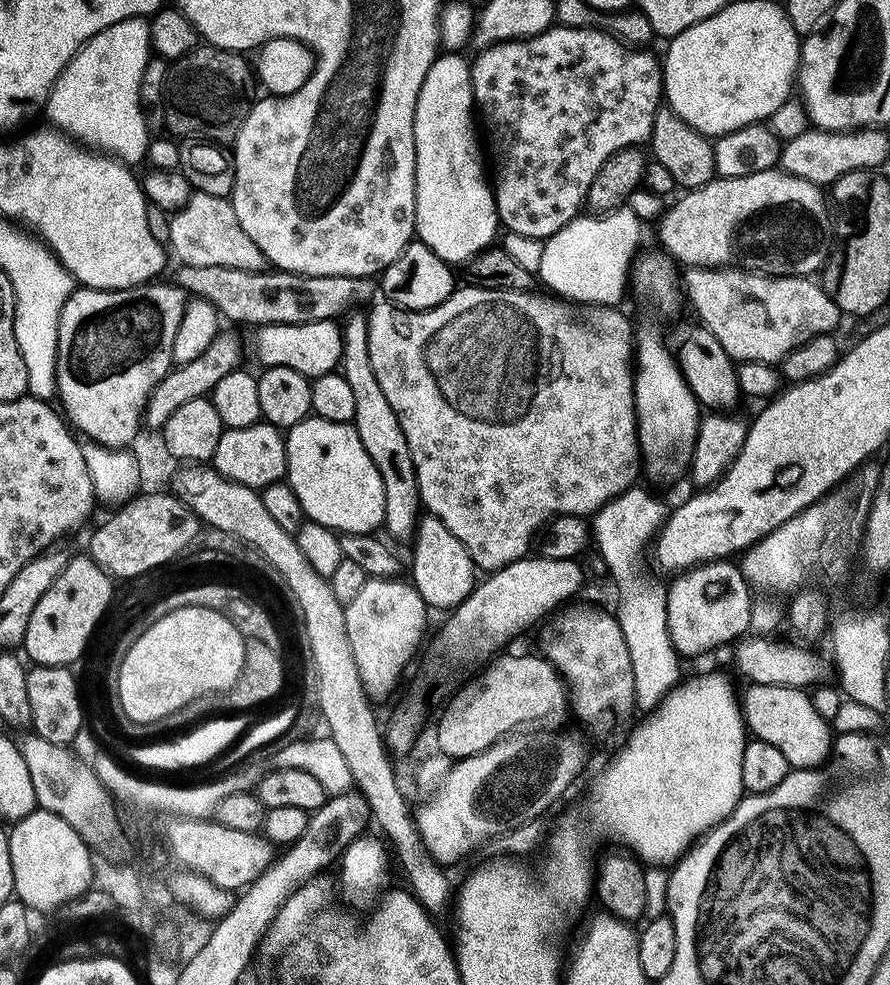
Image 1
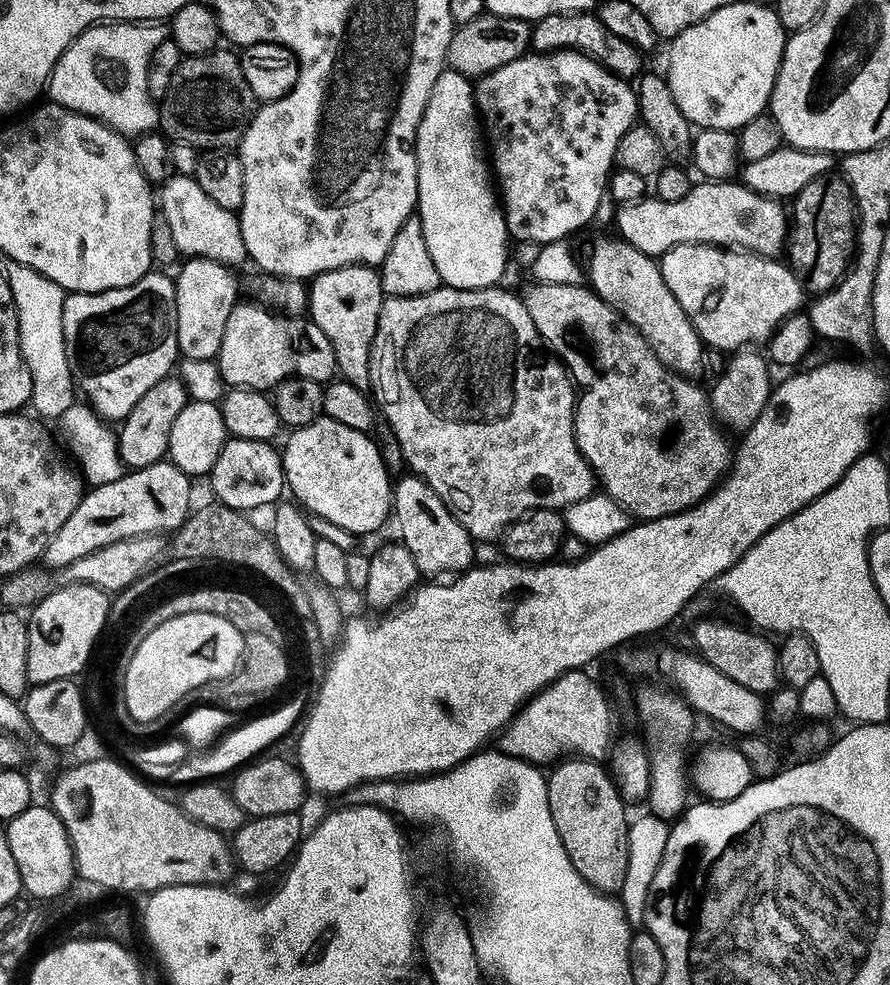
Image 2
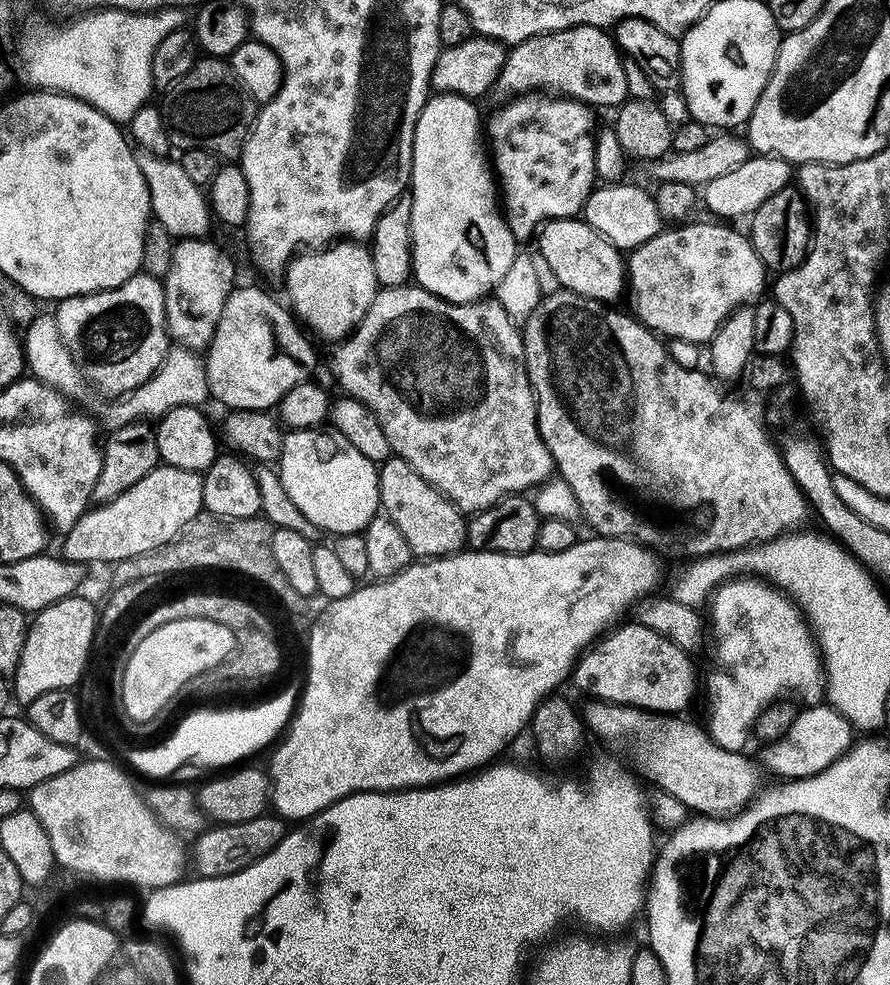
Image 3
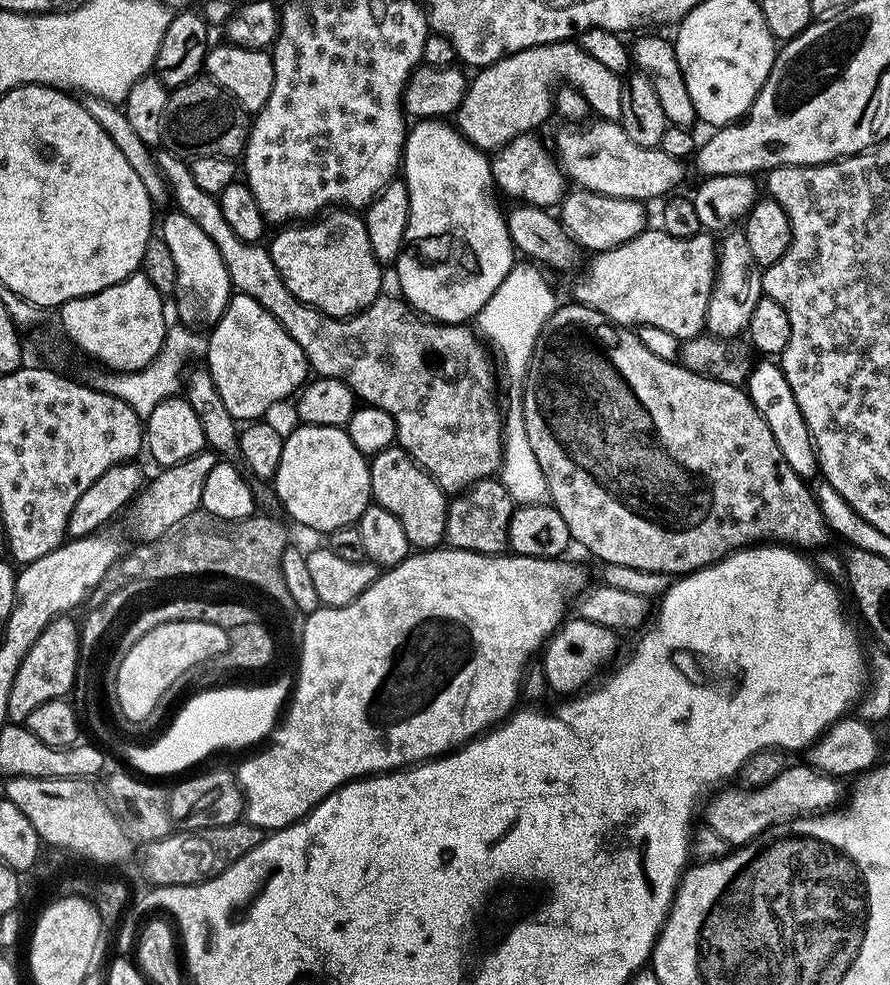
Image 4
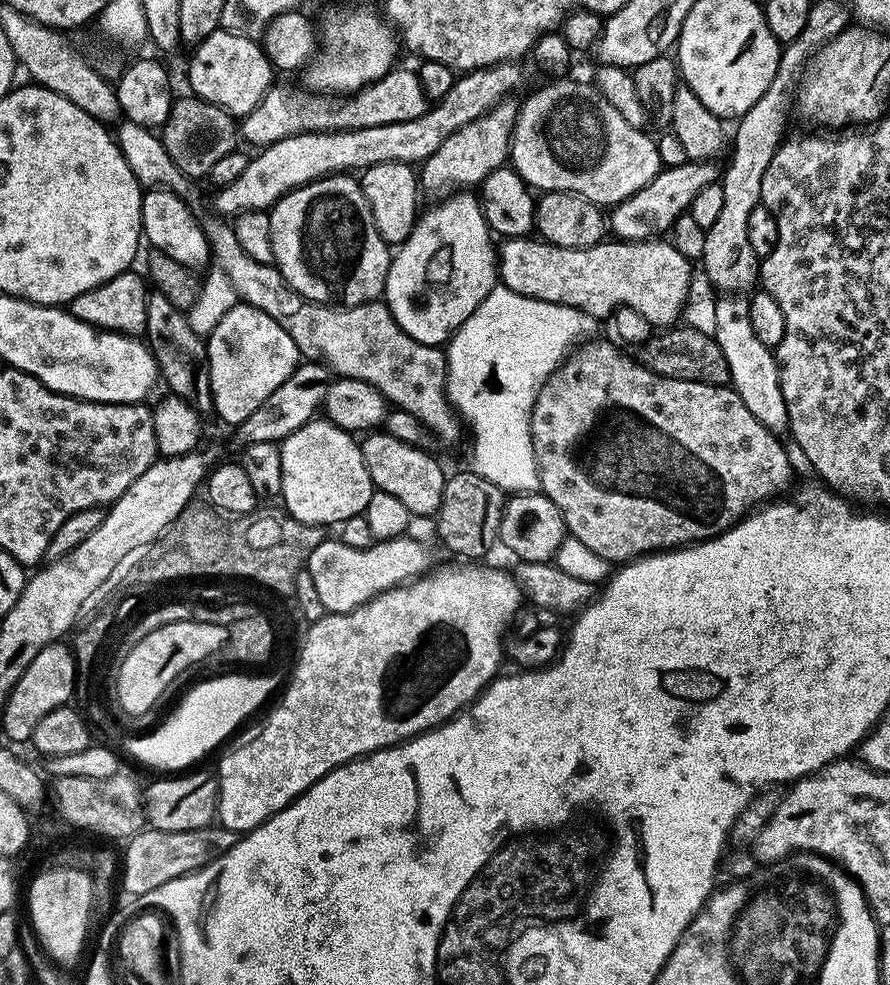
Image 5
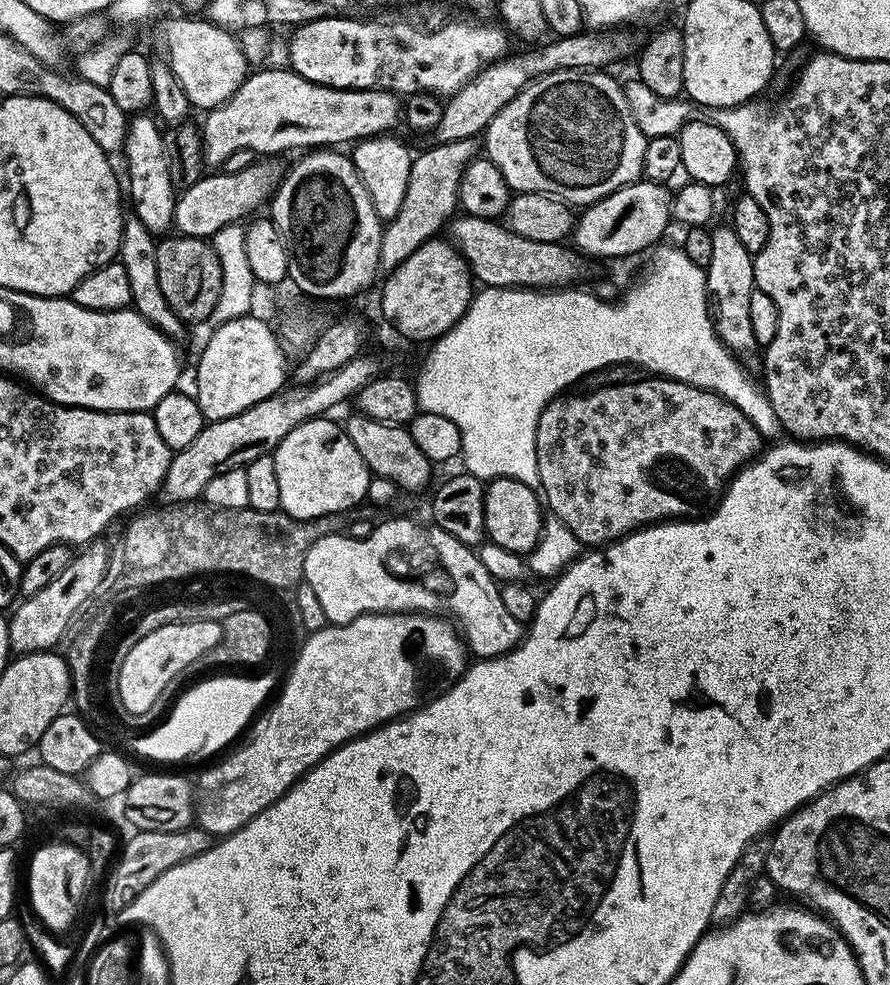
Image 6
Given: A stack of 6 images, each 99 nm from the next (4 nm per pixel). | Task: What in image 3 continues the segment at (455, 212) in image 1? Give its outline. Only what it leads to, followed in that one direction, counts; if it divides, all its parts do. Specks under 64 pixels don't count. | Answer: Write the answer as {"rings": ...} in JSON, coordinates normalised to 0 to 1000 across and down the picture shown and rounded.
{"rings":[[[497,93],[482,96],[463,141],[463,234],[461,237],[461,272],[471,288],[487,301],[507,308],[543,305],[569,282],[569,274],[582,259],[582,245],[571,231],[560,206],[560,187],[551,170],[546,142],[542,137],[542,118],[525,97]]]}

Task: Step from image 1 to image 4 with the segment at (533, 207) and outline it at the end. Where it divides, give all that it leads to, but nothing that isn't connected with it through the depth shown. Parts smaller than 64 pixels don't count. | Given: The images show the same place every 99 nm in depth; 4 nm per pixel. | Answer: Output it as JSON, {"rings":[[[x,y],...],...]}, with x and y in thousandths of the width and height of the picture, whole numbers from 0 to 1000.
{"rings":[[[602,136],[580,138],[552,159],[551,165],[556,190],[571,199],[581,199],[581,204],[616,213],[628,208],[636,198],[636,176],[621,151],[617,147],[615,150]]]}

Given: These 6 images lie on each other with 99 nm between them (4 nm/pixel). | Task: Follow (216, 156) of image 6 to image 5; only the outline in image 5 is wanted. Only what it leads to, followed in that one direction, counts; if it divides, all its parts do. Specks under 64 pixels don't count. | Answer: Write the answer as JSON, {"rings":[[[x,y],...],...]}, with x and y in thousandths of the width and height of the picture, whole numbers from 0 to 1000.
{"rings":[[[442,68],[429,79],[419,85],[390,96],[381,106],[381,101],[367,99],[362,95],[345,95],[328,89],[307,87],[300,95],[285,108],[281,117],[273,119],[267,126],[267,134],[283,146],[289,148],[310,145],[322,138],[335,138],[339,134],[365,134],[367,132],[390,132],[392,130],[415,130],[416,128],[434,128],[443,124],[461,124],[461,120],[470,120],[483,109],[483,103],[472,86],[471,76],[458,69]]]}

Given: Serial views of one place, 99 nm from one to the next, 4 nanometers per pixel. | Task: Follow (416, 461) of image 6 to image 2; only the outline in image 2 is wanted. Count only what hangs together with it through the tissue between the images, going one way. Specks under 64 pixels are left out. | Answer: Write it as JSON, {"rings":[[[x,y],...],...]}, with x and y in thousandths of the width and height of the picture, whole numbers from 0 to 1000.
{"rings":[[[454,481],[448,488],[444,488],[440,496],[439,523],[445,528],[445,536],[449,539],[448,551],[465,566],[470,579],[478,586],[494,587],[498,581],[520,583],[531,576],[536,553],[530,543],[501,518],[497,506],[483,497],[483,493],[472,483]]]}

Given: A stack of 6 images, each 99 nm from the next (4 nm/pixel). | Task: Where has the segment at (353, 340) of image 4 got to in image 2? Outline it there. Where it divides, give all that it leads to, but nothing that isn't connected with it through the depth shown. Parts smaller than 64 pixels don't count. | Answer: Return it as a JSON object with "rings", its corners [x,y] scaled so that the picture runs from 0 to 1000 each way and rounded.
{"rings":[[[496,290],[473,301],[436,301],[435,304],[433,304],[431,310],[429,310],[426,315],[425,335],[421,336],[420,347],[416,355],[416,384],[413,385],[413,389],[416,391],[417,405],[421,407],[425,414],[425,409],[427,409],[427,414],[431,417],[431,422],[436,425],[437,432],[440,434],[437,435],[439,442],[444,443],[447,453],[452,457],[457,478],[462,480],[462,482],[472,483],[481,490],[483,497],[488,497],[488,502],[492,502],[492,506],[497,506],[501,518],[506,518],[506,522],[510,522],[510,526],[515,526],[515,530],[518,534],[530,543],[531,549],[561,549],[563,545],[565,545],[567,537],[574,535],[584,525],[592,524],[599,517],[619,516],[635,518],[640,515],[640,513],[658,507],[671,494],[672,484],[670,480],[665,478],[665,473],[662,471],[658,464],[652,460],[651,453],[647,452],[647,407],[649,405],[649,395],[643,383],[638,381],[638,375],[613,356],[613,350],[611,346],[607,344],[604,335],[600,331],[600,323],[596,323],[596,319],[591,315],[588,304],[585,304],[581,297],[579,301],[578,297],[570,296],[566,290],[554,290],[552,292],[504,292],[502,290]]]}

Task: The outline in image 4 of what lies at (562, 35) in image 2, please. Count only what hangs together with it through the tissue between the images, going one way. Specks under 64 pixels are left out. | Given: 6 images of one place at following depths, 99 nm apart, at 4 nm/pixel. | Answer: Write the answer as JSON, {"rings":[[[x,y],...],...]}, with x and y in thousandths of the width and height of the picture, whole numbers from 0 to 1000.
{"rings":[[[628,41],[625,45],[610,45],[609,47],[596,47],[591,51],[582,51],[578,55],[573,55],[572,57],[566,57],[563,61],[557,61],[555,64],[549,65],[547,67],[540,68],[538,70],[539,73],[534,78],[533,76],[529,78],[526,94],[521,96],[519,99],[519,104],[517,105],[516,112],[510,116],[510,126],[511,129],[520,136],[522,140],[530,145],[535,150],[540,152],[549,152],[548,150],[553,150],[552,152],[561,152],[566,149],[576,140],[580,138],[587,138],[599,133],[598,126],[593,122],[599,122],[600,125],[607,126],[611,121],[617,117],[618,119],[621,117],[622,109],[621,109],[621,96],[630,86],[643,86],[656,97],[658,104],[662,106],[664,113],[669,115],[671,119],[681,121],[681,122],[691,122],[696,123],[697,121],[697,113],[699,112],[699,95],[700,95],[700,84],[698,78],[692,76],[687,72],[687,70],[681,67],[676,67],[676,64],[672,63],[670,59],[665,59],[663,55],[658,53],[655,49],[652,48],[651,44],[644,43],[643,41]]]}

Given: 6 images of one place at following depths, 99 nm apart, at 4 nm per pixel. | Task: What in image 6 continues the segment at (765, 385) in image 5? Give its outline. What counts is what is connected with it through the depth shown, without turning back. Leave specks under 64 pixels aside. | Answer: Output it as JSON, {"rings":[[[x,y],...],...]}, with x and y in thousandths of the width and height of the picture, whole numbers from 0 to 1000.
{"rings":[[[817,226],[807,227],[798,236],[801,258],[791,277],[791,293],[796,296],[796,311],[806,343],[817,351],[819,357],[837,363],[852,353],[843,328],[843,298],[851,295],[847,260],[838,254],[838,250],[834,250],[834,246],[829,246],[829,238],[825,238],[822,230]]]}

